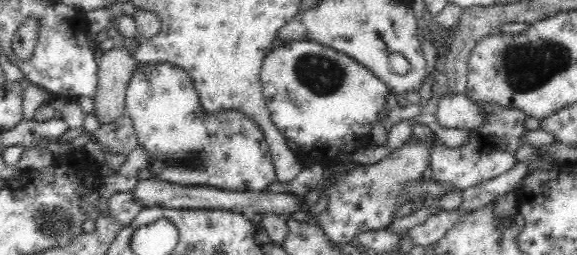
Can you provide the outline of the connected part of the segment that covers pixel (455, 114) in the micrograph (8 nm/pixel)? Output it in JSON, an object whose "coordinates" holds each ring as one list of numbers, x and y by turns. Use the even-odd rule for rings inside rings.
{"coordinates":[[446,93,438,103,436,118,442,127,454,129,483,129,487,113,478,104,469,100,466,94]]}

